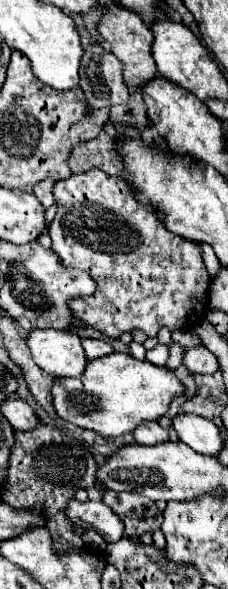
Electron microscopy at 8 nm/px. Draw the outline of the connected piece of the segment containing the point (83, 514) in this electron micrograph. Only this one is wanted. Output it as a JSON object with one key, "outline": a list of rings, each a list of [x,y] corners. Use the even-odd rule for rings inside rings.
{"outline":[[[73,500],[69,502],[69,508],[65,512],[73,524],[95,530],[103,536],[105,542],[117,542],[125,536],[125,526],[121,518],[103,502]]]}

